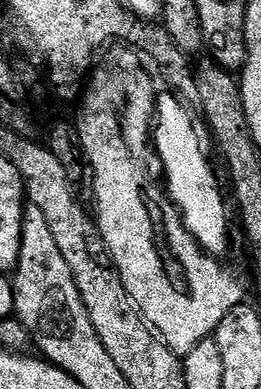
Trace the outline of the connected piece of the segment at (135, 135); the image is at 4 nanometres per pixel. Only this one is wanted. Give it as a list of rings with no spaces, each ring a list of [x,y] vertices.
[[[116,60],[113,64],[104,64],[99,68],[100,65],[91,73],[90,83],[87,85],[86,91],[82,96],[82,103],[79,105],[79,107],[81,106],[80,120],[78,119],[84,155],[88,157],[88,166],[92,170],[92,177],[94,178],[94,190],[96,191],[94,219],[96,225],[100,227],[102,238],[106,242],[112,260],[116,263],[116,269],[130,294],[130,298],[140,308],[140,315],[152,325],[156,335],[164,341],[164,344],[170,346],[173,354],[183,358],[190,354],[190,350],[194,350],[194,346],[198,346],[198,342],[209,339],[215,333],[218,322],[222,322],[222,318],[226,318],[226,314],[230,314],[230,310],[234,310],[234,306],[245,303],[244,288],[240,285],[239,278],[234,273],[227,272],[220,265],[222,263],[217,257],[208,255],[200,247],[198,241],[188,232],[187,226],[181,220],[180,212],[177,211],[176,205],[169,199],[165,185],[158,175],[158,159],[153,145],[154,113],[156,111],[158,92],[157,89],[152,89],[151,78],[132,60]]]

